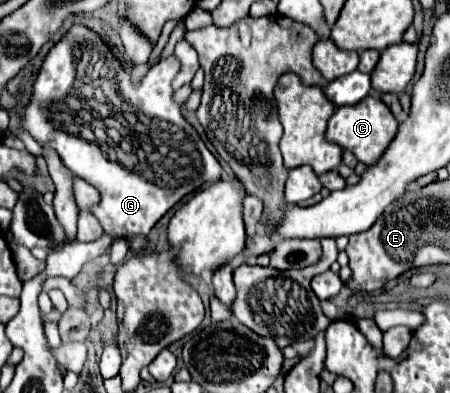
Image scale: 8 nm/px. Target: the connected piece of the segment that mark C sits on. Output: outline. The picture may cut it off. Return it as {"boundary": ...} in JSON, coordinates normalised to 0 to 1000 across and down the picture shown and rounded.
{"boundary":[[[827,242],[818,252],[804,252],[791,267],[751,272],[742,282],[742,293],[733,298],[724,349],[729,349],[729,359],[751,364],[760,379],[778,379],[796,399],[796,410],[804,410],[813,420],[831,420],[853,394],[862,369],[876,359],[880,333],[884,333],[884,313],[880,313],[871,282],[853,267],[853,257],[844,247]]]}

